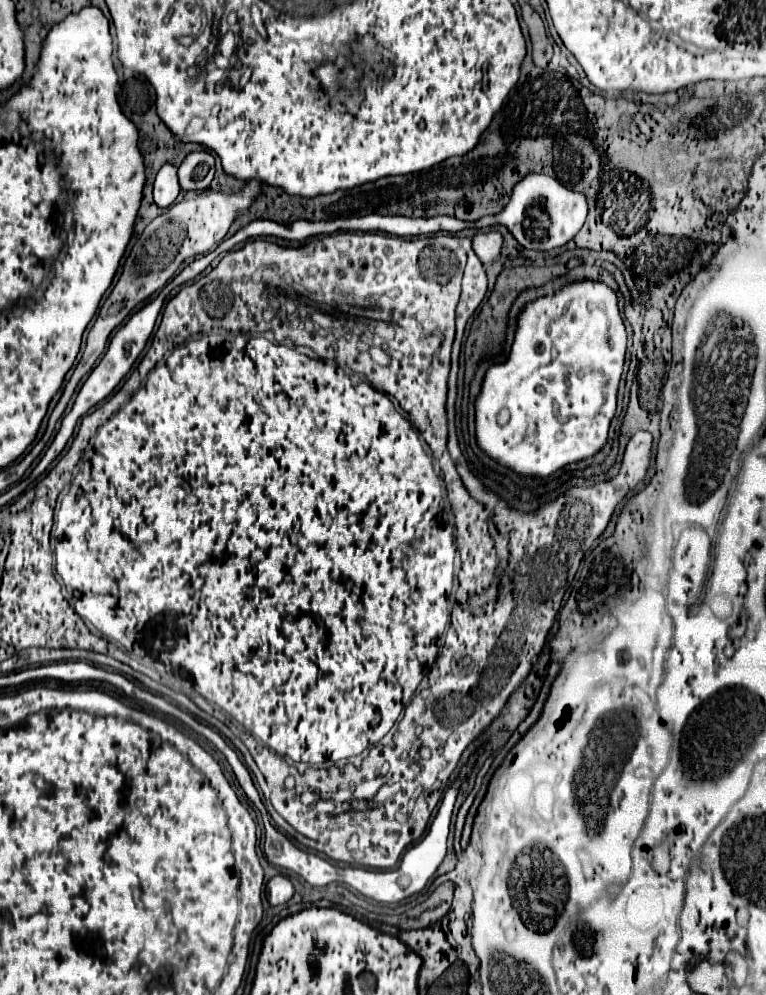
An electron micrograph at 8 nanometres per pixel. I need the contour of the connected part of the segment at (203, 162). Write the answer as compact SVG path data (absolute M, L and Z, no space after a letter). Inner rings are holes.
M194 151L186 155L178 169L180 187L186 191L204 191L214 179L216 159L210 151Z

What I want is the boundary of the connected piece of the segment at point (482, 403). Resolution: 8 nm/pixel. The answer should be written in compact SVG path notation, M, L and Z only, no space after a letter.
M594 281L570 283L560 293L554 293L554 295L548 295L548 297L542 297L542 299L530 303L528 307L524 307L524 311L518 317L518 329L516 329L516 337L514 337L508 359L500 365L492 365L486 371L482 391L476 399L476 437L478 437L478 445L490 457L494 457L498 463L508 465L510 469L514 469L522 475L532 475L532 477L544 477L544 475L550 475L556 469L564 467L566 463L592 457L594 453L598 453L598 449L608 439L610 421L616 413L616 391L618 391L618 383L620 383L620 377L622 377L624 353L626 353L626 327L624 327L624 319L618 311L618 295L616 295L614 289L608 289L604 283L594 283Z

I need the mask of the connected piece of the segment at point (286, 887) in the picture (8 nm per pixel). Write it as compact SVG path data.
M282 875L270 879L268 885L266 885L268 903L274 905L274 907L276 907L276 905L282 905L282 903L286 903L286 901L290 901L292 895L294 895L294 885L290 883L290 879L286 879L286 877L282 877Z

